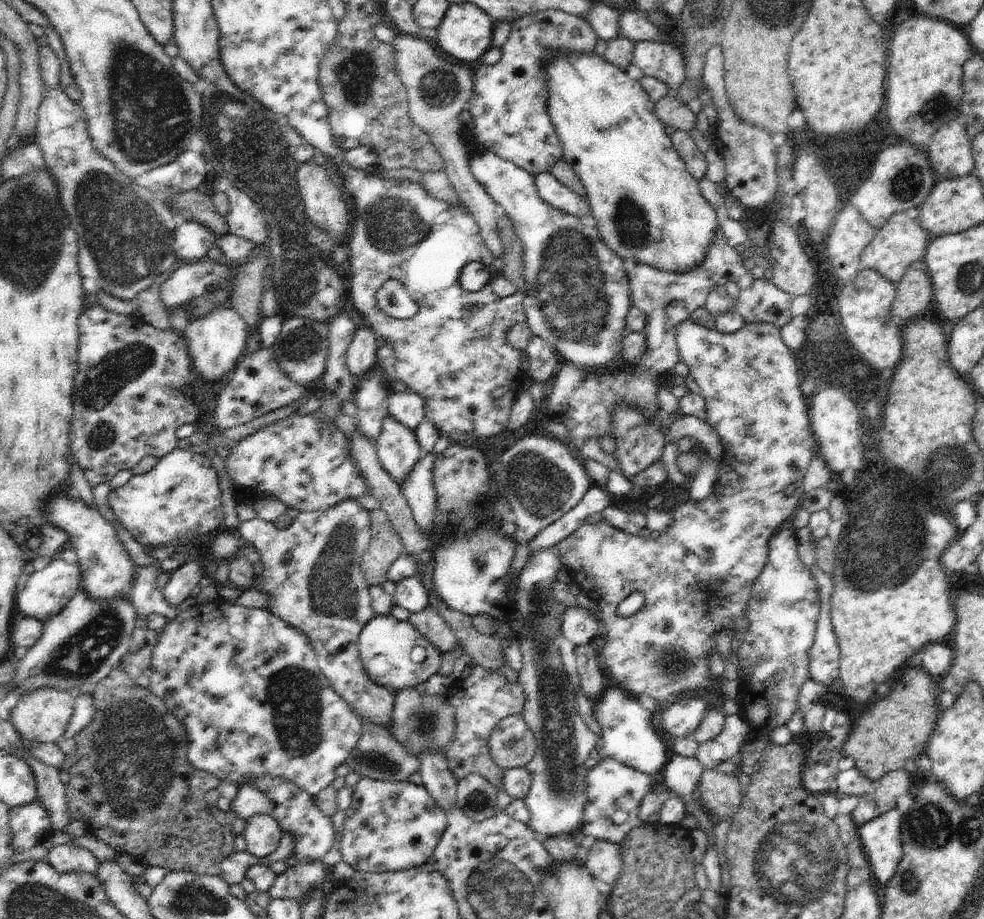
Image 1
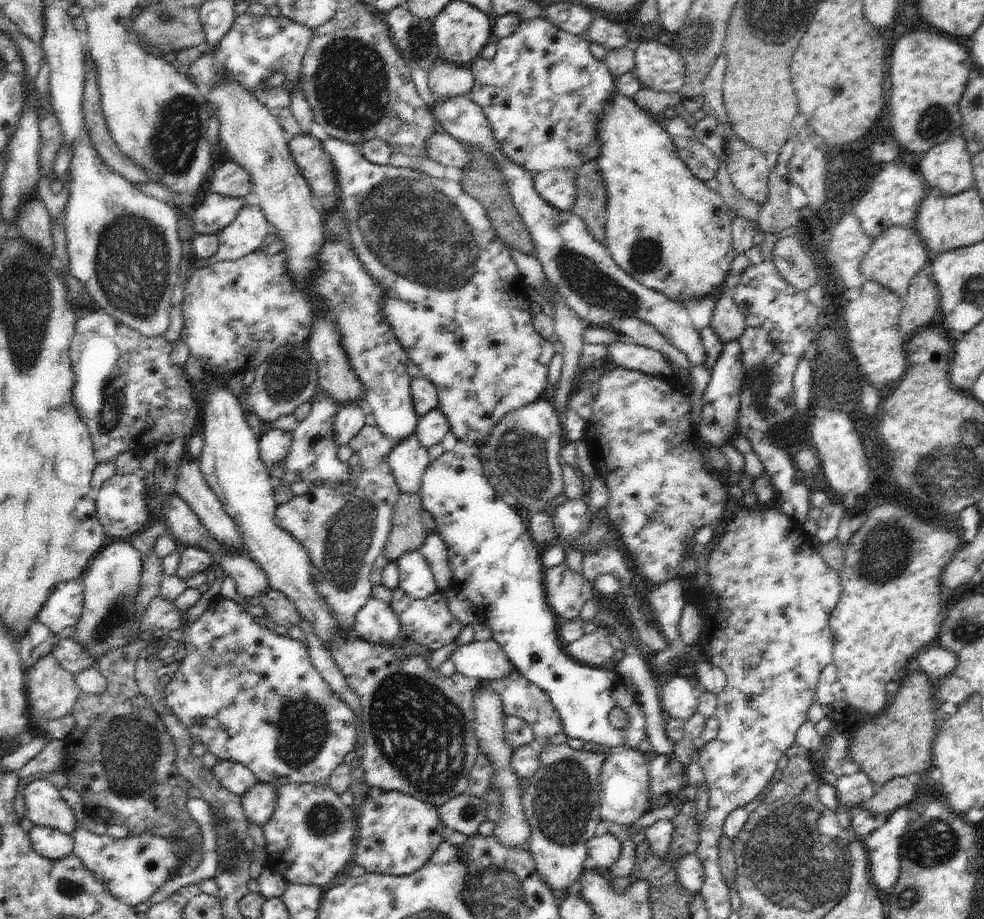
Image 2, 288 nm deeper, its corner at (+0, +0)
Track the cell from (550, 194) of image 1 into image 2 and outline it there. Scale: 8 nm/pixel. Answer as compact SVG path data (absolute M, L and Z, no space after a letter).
M551 168L547 172L541 172L533 178L533 188L535 192L553 208L561 212L571 212L577 196L575 188L575 170L561 170L561 168Z

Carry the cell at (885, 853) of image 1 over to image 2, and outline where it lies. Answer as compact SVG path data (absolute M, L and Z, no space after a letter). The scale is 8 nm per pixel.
M897 808L881 828L861 840L867 848L871 880L877 890L891 890L899 878L899 840L909 822L907 808Z

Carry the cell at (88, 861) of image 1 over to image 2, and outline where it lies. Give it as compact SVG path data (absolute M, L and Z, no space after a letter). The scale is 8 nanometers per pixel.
M41 826L33 828L31 842L39 854L51 860L65 860L67 856L73 856L75 846L77 846L75 836L55 830L55 828L41 828Z

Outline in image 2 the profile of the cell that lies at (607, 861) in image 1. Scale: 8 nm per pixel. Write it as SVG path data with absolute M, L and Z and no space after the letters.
M603 834L603 836L593 836L587 842L587 856L593 860L595 864L595 872L607 876L611 866L619 860L621 856L621 838L613 836L613 834Z

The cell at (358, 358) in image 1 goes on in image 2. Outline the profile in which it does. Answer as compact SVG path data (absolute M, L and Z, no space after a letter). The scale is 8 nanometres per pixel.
M363 398L359 402L341 406L335 424L333 424L333 438L337 442L337 448L341 444L349 444L349 440L365 426L365 416L367 416L367 408Z

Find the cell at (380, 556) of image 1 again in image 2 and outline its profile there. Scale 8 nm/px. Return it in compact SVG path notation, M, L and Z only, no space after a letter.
M417 494L399 496L393 510L391 532L381 552L381 556L385 556L389 562L397 562L401 556L417 552L423 546L429 532L421 522L419 510L421 510L421 502Z

